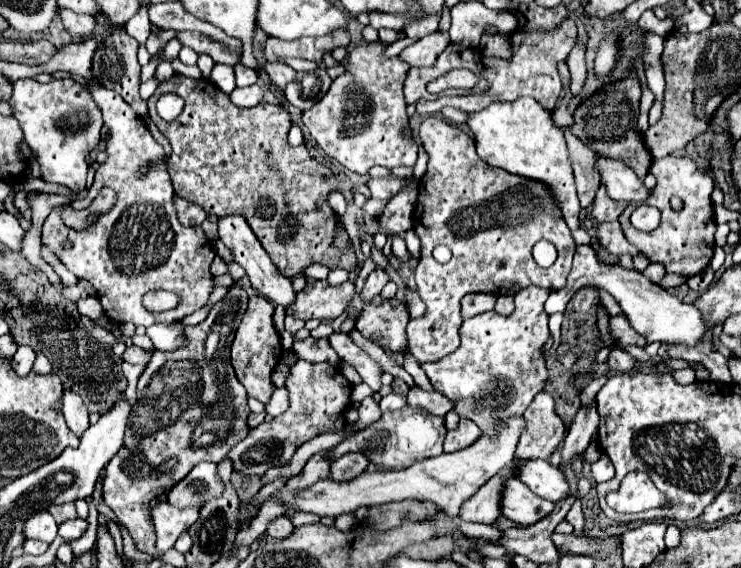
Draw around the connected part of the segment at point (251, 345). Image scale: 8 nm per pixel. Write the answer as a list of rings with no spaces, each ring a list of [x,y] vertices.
[[[251,296],[247,312],[243,316],[241,326],[235,332],[235,340],[231,344],[231,364],[239,382],[245,386],[247,394],[267,404],[271,394],[275,392],[275,384],[271,382],[271,372],[279,364],[283,354],[281,336],[273,326],[273,304],[263,296]]]

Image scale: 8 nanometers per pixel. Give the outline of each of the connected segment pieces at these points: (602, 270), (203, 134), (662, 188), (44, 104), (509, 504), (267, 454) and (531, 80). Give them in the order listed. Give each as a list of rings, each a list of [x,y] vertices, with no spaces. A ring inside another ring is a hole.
[[[577,246],[575,258],[573,258],[573,268],[571,268],[571,274],[567,278],[567,284],[565,284],[565,288],[551,292],[551,296],[545,302],[545,312],[547,314],[555,314],[555,312],[563,314],[567,302],[583,286],[595,286],[595,288],[607,290],[619,302],[619,306],[621,306],[623,314],[627,316],[627,320],[631,322],[631,326],[641,336],[645,336],[646,346],[651,342],[673,342],[673,344],[695,346],[705,332],[701,314],[693,304],[685,304],[679,298],[671,296],[661,286],[649,282],[641,272],[627,270],[621,264],[601,262],[597,258],[597,252],[591,246]]]
[[[175,74],[171,80],[163,82],[147,102],[149,102],[149,116],[161,130],[161,134],[171,142],[173,154],[167,158],[167,168],[171,174],[171,182],[175,188],[175,194],[199,204],[209,216],[227,216],[227,214],[241,214],[249,222],[251,230],[263,244],[265,252],[277,266],[277,270],[293,280],[301,270],[305,270],[309,264],[319,262],[329,268],[345,268],[353,270],[357,264],[355,250],[341,252],[333,246],[333,234],[337,216],[327,206],[327,194],[329,190],[337,190],[337,180],[333,172],[319,164],[315,158],[311,158],[305,144],[291,148],[287,144],[287,132],[291,128],[291,118],[285,106],[281,104],[265,104],[261,102],[255,108],[237,108],[231,104],[229,96],[221,92],[211,80],[207,78],[187,78],[181,74]],[[163,92],[173,92],[185,100],[185,108],[179,114],[175,122],[165,122],[155,112],[155,102]]]
[[[665,156],[661,160],[653,160],[649,172],[657,178],[657,184],[651,190],[651,196],[643,200],[643,204],[649,204],[661,210],[661,224],[653,232],[641,232],[635,226],[631,226],[629,216],[636,209],[636,203],[630,203],[625,208],[625,212],[619,216],[623,232],[629,244],[639,248],[639,252],[645,254],[649,262],[663,264],[667,274],[679,274],[683,278],[697,276],[709,266],[713,258],[713,248],[715,248],[713,236],[717,230],[717,222],[713,216],[713,202],[711,202],[711,192],[715,188],[715,182],[711,176],[703,174],[697,168],[697,164],[687,156]],[[671,196],[683,198],[685,206],[681,212],[671,210],[669,206]]]
[[[23,78],[23,80],[13,82],[13,94],[9,98],[9,106],[13,110],[13,118],[17,118],[21,130],[25,134],[25,142],[39,156],[37,160],[41,164],[41,178],[45,182],[63,184],[75,192],[85,190],[85,178],[87,178],[87,168],[89,168],[87,156],[95,148],[95,144],[99,142],[101,126],[103,126],[101,110],[97,108],[91,94],[85,92],[81,88],[81,84],[77,84],[71,78],[51,80],[49,84],[39,84],[35,78]]]
[[[511,478],[503,488],[503,500],[499,500],[499,506],[503,508],[505,518],[521,526],[529,526],[545,518],[555,504],[535,496],[523,482]]]
[[[297,360],[285,386],[291,396],[289,408],[271,422],[251,428],[247,438],[229,452],[229,458],[233,460],[233,468],[237,472],[243,472],[247,476],[259,476],[273,466],[287,466],[301,444],[323,432],[339,430],[345,426],[343,414],[349,408],[349,396],[353,386],[337,368],[329,364],[309,364],[305,360]]]
[[[571,18],[563,20],[555,30],[537,30],[537,32],[515,32],[513,34],[513,44],[511,44],[511,52],[513,56],[509,60],[505,58],[487,58],[483,56],[481,58],[481,76],[489,82],[489,88],[481,94],[467,94],[467,96],[441,96],[437,100],[419,100],[415,106],[417,106],[417,112],[419,114],[437,114],[443,106],[455,106],[463,112],[477,112],[477,110],[483,110],[487,104],[491,102],[503,102],[503,100],[517,100],[521,96],[531,96],[535,98],[537,102],[541,102],[547,110],[553,110],[555,108],[555,102],[561,94],[561,78],[559,78],[559,72],[557,72],[557,64],[561,60],[567,60],[573,44],[577,40],[577,26]]]

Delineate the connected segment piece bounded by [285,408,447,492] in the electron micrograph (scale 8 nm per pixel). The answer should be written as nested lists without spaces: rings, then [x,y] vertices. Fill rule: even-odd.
[[[417,408],[417,412],[407,414],[405,410],[395,410],[395,412],[385,412],[375,424],[371,424],[365,430],[359,430],[355,434],[351,434],[349,438],[345,438],[341,444],[337,444],[331,450],[323,450],[317,452],[315,456],[309,458],[307,466],[293,476],[291,480],[287,480],[287,490],[303,490],[309,488],[311,484],[315,484],[317,480],[325,480],[329,474],[329,464],[331,460],[349,454],[349,452],[363,452],[369,462],[377,468],[387,468],[387,470],[399,470],[399,468],[409,468],[411,464],[431,458],[431,456],[439,456],[443,452],[443,438],[445,438],[445,420],[441,416],[433,416],[421,408]]]

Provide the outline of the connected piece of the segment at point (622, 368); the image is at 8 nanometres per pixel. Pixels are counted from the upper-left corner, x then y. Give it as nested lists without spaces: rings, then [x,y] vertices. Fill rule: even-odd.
[[[613,348],[607,358],[607,366],[611,372],[629,372],[635,366],[635,358],[629,358],[629,352],[625,352],[621,348]],[[629,362],[631,362],[631,366],[629,366]]]

